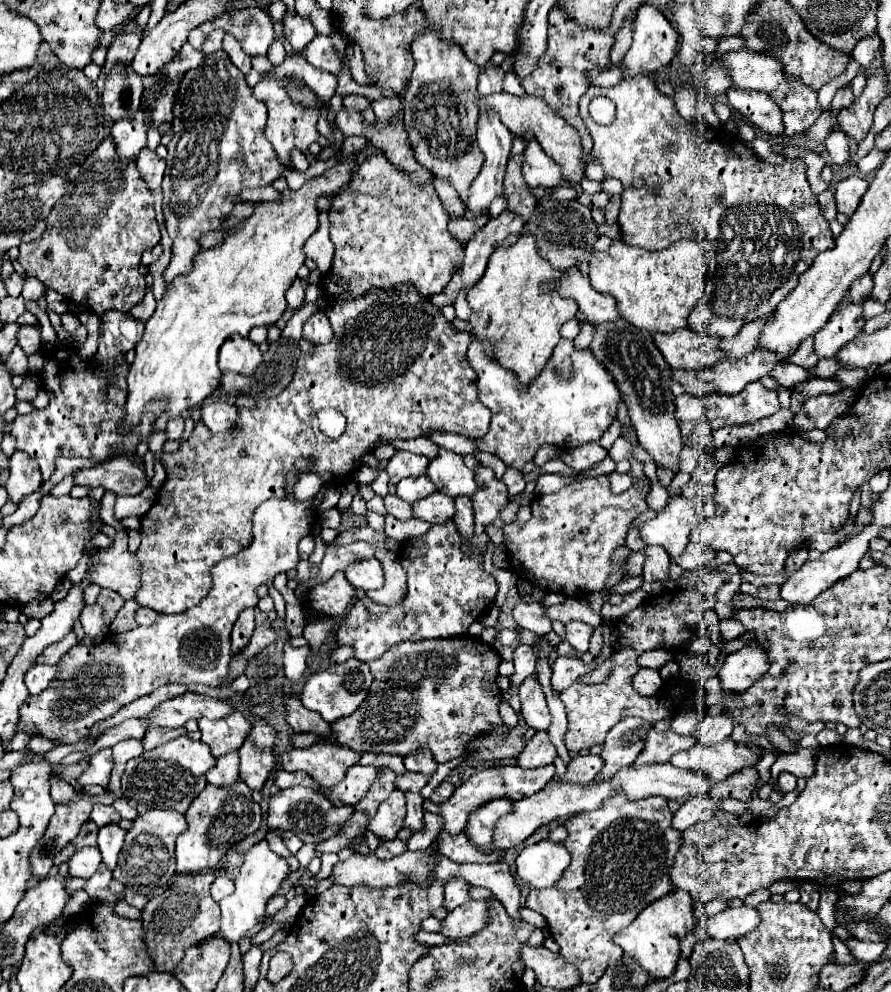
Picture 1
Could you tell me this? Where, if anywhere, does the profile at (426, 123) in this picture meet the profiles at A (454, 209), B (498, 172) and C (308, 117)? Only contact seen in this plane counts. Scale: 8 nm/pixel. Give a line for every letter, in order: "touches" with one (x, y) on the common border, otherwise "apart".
A: touches (452, 186)
B: touches (483, 155)
C: apart

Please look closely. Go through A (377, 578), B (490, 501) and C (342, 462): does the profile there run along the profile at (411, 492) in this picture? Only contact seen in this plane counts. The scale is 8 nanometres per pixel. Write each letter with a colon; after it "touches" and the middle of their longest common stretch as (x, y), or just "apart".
A: apart
B: apart
C: apart

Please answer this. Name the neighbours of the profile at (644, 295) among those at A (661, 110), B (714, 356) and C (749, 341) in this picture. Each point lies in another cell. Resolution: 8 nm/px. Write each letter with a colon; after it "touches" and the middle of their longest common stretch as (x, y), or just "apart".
A: touches (666, 247)
B: touches (671, 332)
C: apart

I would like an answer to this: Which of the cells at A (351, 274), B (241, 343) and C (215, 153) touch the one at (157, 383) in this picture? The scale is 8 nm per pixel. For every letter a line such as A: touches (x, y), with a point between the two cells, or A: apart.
A: touches (345, 187)
B: touches (221, 346)
C: touches (321, 174)

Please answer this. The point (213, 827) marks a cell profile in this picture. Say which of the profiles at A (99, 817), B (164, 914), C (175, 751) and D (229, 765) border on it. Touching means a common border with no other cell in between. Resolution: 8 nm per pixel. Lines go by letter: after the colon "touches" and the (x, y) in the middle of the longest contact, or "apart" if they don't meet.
A: apart
B: touches (195, 872)
C: touches (195, 797)
D: touches (221, 787)

